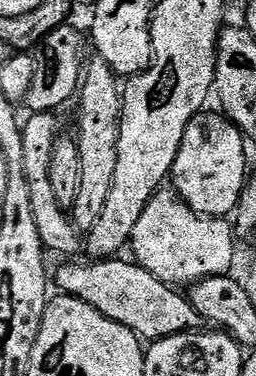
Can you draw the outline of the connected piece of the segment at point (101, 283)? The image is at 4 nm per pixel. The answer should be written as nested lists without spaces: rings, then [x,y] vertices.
[[[122,259],[66,264],[58,272],[57,291],[88,302],[88,306],[100,310],[104,318],[112,318],[112,322],[128,326],[128,330],[146,342],[163,340],[181,332],[196,332],[203,327],[202,316],[196,314],[192,302],[183,293],[181,296],[177,287],[160,282],[156,274],[144,270],[137,262]]]

